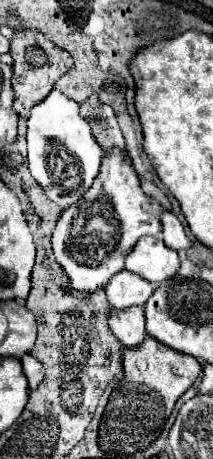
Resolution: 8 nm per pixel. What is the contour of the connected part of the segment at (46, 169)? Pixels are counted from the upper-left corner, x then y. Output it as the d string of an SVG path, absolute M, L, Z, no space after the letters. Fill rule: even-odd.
M47 96L43 102L31 108L27 118L27 152L31 176L63 210L75 204L87 192L99 172L103 156L103 150L97 148L89 122L81 116L81 106L69 96ZM49 144L59 144L63 150L49 150Z

